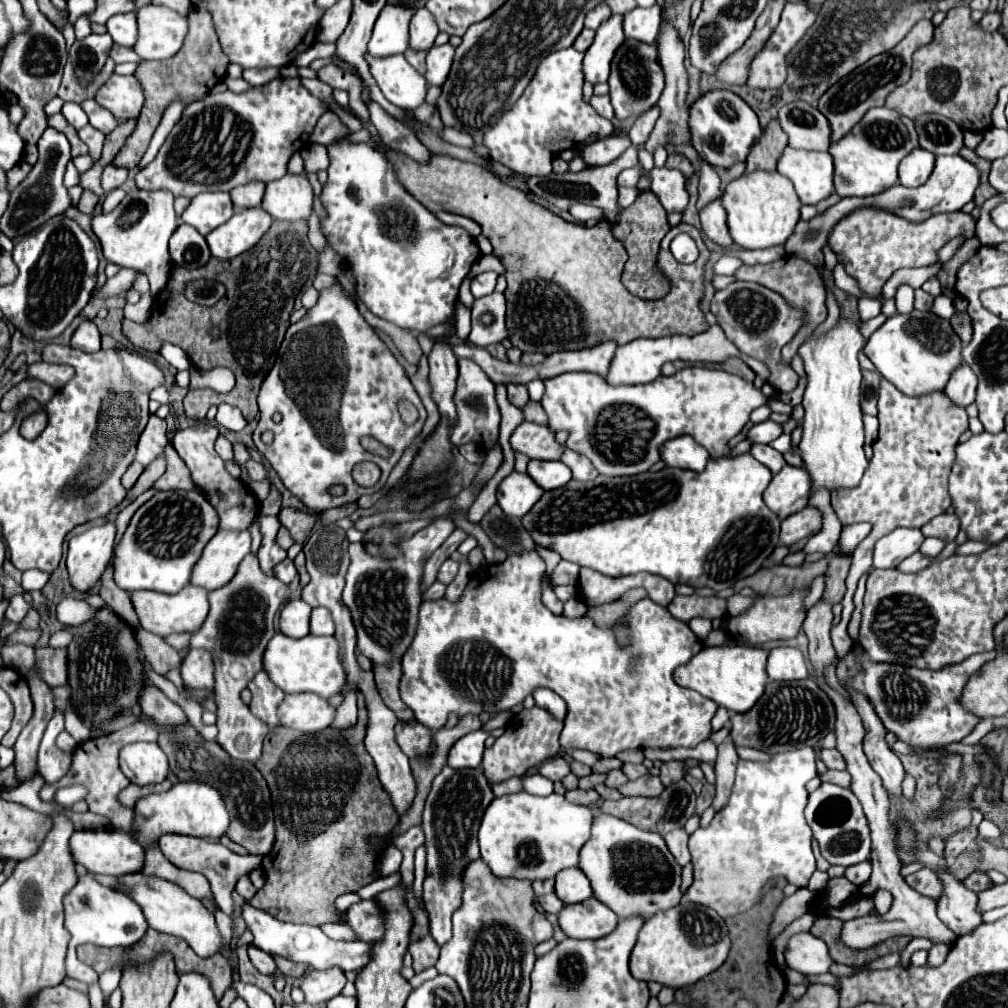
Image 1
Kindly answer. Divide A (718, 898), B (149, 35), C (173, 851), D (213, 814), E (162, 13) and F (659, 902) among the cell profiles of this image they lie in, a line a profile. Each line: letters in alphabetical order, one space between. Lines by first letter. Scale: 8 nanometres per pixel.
A
B E
C
D
F

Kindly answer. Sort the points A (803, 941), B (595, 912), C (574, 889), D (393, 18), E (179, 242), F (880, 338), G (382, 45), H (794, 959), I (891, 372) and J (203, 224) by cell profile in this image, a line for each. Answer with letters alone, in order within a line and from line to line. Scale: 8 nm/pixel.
A H
B
C
D G
E
F I
J

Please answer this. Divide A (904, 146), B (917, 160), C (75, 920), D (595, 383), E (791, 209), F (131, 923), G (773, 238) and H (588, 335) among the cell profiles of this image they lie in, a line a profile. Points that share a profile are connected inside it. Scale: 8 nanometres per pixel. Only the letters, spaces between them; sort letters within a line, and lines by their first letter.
A
B
C F
D
E G
H

